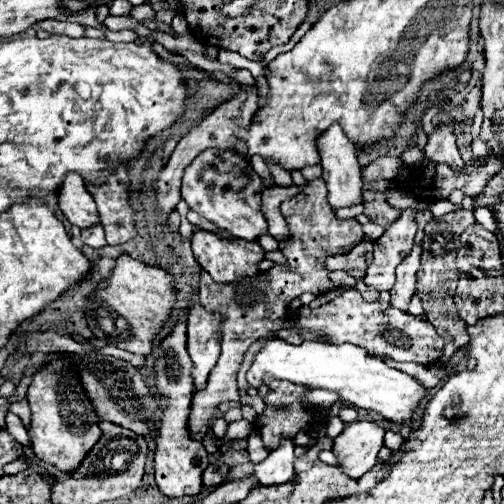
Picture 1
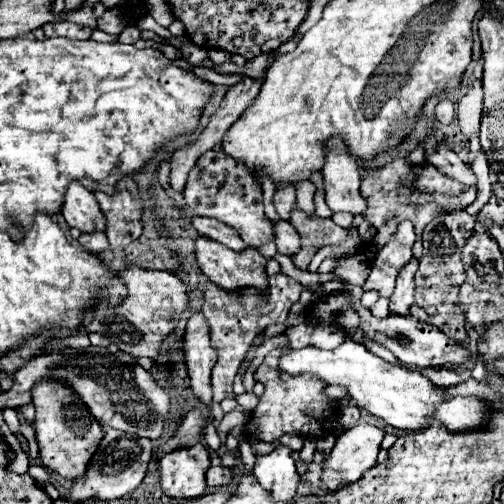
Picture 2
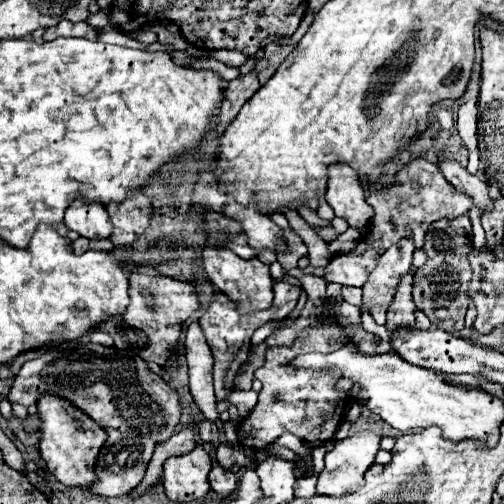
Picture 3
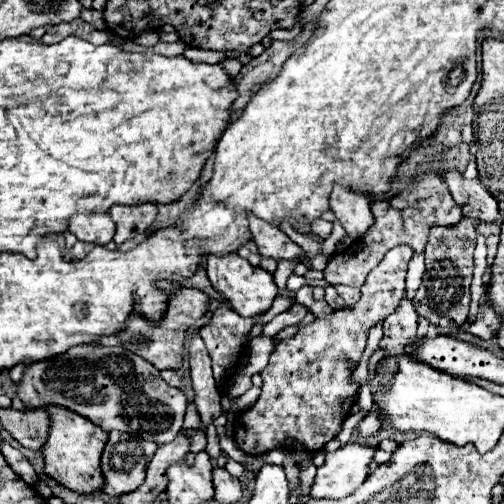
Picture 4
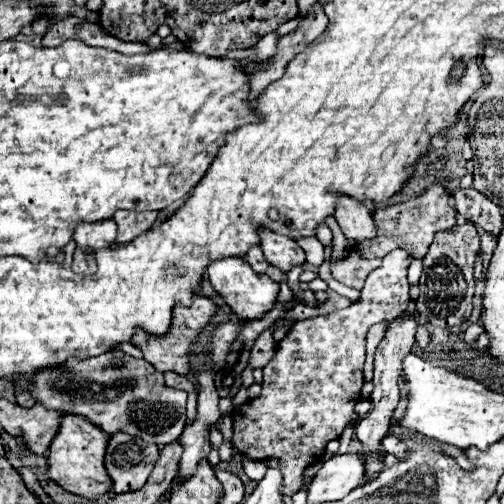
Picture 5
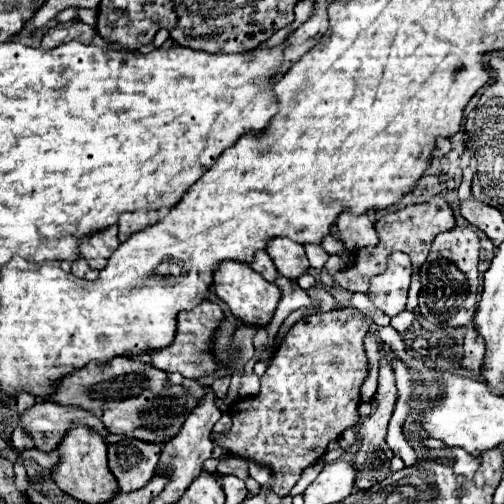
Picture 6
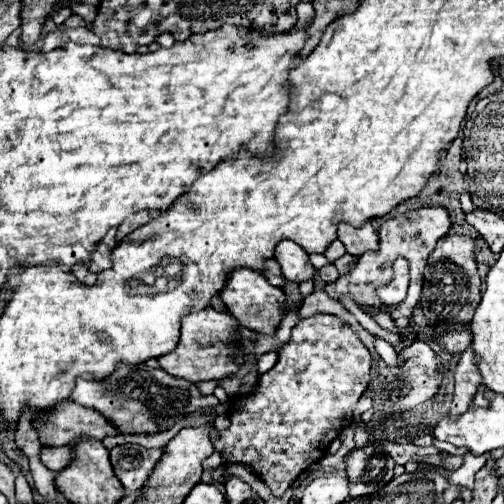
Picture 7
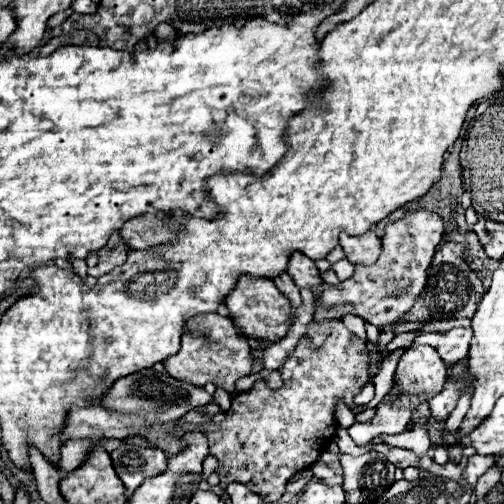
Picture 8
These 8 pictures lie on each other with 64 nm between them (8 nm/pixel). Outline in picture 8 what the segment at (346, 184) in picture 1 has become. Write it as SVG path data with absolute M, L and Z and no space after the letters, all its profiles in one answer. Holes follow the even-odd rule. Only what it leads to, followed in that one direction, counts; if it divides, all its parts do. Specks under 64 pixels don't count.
M368 230L360 236L350 236L346 232L340 234L340 246L344 248L346 258L352 264L372 264L380 256L380 238Z

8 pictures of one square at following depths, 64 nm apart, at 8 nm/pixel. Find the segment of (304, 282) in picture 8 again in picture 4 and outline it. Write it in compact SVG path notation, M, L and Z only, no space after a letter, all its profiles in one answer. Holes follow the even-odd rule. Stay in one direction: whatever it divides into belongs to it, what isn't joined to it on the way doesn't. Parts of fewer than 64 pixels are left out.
M248 212L248 224L252 240L262 256L284 260L284 258L296 258L300 254L300 246L294 244L278 226L256 218L252 212Z

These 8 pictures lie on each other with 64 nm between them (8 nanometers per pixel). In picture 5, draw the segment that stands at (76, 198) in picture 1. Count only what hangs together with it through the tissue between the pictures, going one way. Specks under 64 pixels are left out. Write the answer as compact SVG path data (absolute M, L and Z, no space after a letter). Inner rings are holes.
M114 220L78 222L74 228L74 240L82 250L112 246L116 240L116 222Z

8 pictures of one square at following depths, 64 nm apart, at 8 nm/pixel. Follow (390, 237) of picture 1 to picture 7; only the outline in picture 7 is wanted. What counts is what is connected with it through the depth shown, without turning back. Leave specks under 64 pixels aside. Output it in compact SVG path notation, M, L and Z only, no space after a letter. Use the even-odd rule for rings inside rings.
M398 256L392 264L392 270L394 270L394 276L390 282L382 284L376 288L376 294L378 298L382 300L382 304L386 304L388 308L396 308L404 298L406 298L406 290L408 290L408 260L404 260L402 256ZM316 314L300 320L292 328L290 340L278 350L278 362L272 370L260 376L258 388L246 396L236 396L230 404L228 418L230 428L210 432L210 440L216 452L222 454L224 464L246 464L258 474L272 490L274 496L282 496L302 472L314 466L326 456L328 446L346 428L346 418L352 416L352 406L360 400L370 380L372 356L352 330L350 324L342 322L334 314Z

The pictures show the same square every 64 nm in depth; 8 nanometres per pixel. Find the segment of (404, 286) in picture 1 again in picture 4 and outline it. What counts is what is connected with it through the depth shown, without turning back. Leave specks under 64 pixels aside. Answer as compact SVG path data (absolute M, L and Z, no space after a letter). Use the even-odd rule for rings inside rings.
M402 298L394 314L384 320L384 338L380 348L386 350L386 356L404 354L404 344L412 344L416 338L416 320L418 314L408 298Z

